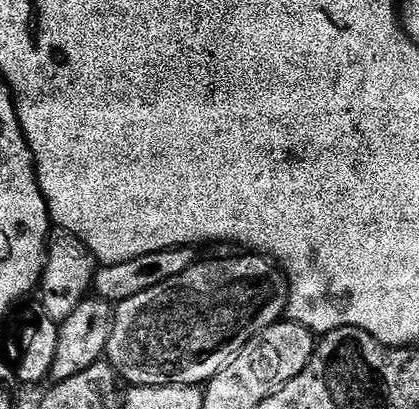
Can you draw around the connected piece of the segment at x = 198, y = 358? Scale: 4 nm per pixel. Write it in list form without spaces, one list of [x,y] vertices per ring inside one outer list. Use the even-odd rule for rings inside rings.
[[[259,254],[240,255],[244,256],[232,256],[229,260],[201,259],[194,266],[190,266],[190,270],[186,270],[186,274],[178,274],[178,278],[170,278],[170,282],[162,282],[162,286],[142,290],[142,294],[134,294],[134,298],[126,298],[120,304],[115,305],[112,333],[110,334],[106,359],[108,363],[115,366],[116,373],[120,376],[121,381],[138,388],[161,388],[171,384],[203,385],[211,380],[213,376],[217,376],[243,350],[246,342],[250,342],[255,336],[262,334],[262,330],[279,324],[281,320],[285,319],[288,311],[288,293],[290,291],[288,277],[280,271],[279,267],[269,257]]]

